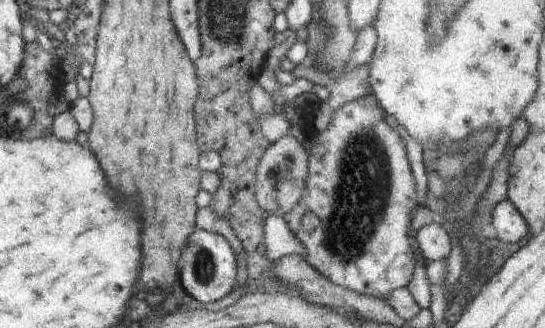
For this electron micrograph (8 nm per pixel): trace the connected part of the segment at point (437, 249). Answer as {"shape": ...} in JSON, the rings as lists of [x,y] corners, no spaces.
{"shape":[[[439,223],[421,227],[416,233],[416,241],[420,248],[420,254],[428,262],[446,260],[452,245],[451,234]]]}

